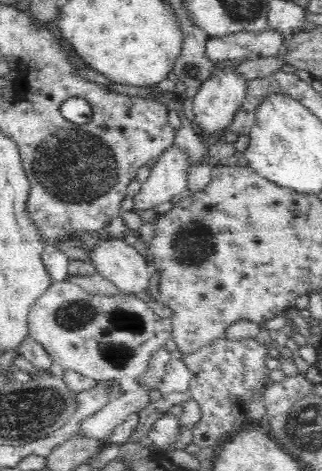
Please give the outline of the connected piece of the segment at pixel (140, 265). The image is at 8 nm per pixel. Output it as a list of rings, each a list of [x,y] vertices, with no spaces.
[[[109,235],[90,248],[90,264],[98,274],[112,281],[122,292],[146,291],[148,263],[134,245]]]

